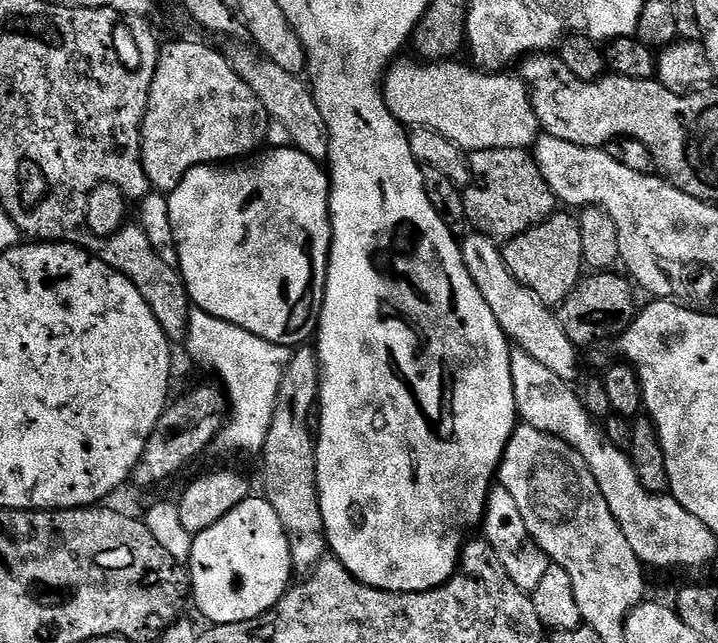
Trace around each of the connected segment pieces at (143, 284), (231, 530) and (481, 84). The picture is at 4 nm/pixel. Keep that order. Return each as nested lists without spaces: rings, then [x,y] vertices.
[[[121,227],[111,238],[88,236],[82,241],[83,247],[99,256],[103,264],[108,264],[114,271],[122,273],[127,280],[134,282],[142,298],[146,298],[150,310],[154,310],[154,318],[158,318],[169,341],[177,342],[176,340],[183,338],[184,331],[188,328],[188,319],[191,318],[192,312],[194,313],[194,305],[188,298],[188,287],[184,285],[184,277],[156,253],[143,228],[128,227]]]
[[[249,495],[214,526],[195,533],[193,540],[190,592],[209,625],[258,618],[269,612],[293,583],[290,542],[282,518],[263,495]]]
[[[397,59],[388,69],[383,87],[386,106],[401,124],[434,130],[468,154],[495,148],[528,150],[535,145],[542,132],[540,119],[532,105],[529,85],[519,75],[504,76],[508,74],[467,68],[456,64],[455,59],[443,62],[404,59]]]

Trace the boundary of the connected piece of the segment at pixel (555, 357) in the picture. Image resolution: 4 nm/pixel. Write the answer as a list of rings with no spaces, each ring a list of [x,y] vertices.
[[[483,234],[471,235],[465,235],[462,240],[466,270],[470,270],[470,278],[474,278],[482,298],[486,298],[486,306],[494,310],[494,318],[498,318],[498,326],[502,326],[504,335],[515,347],[526,350],[535,360],[542,362],[542,366],[554,370],[558,378],[575,381],[578,349],[570,342],[566,330],[562,330],[557,313],[516,280],[497,241]]]

